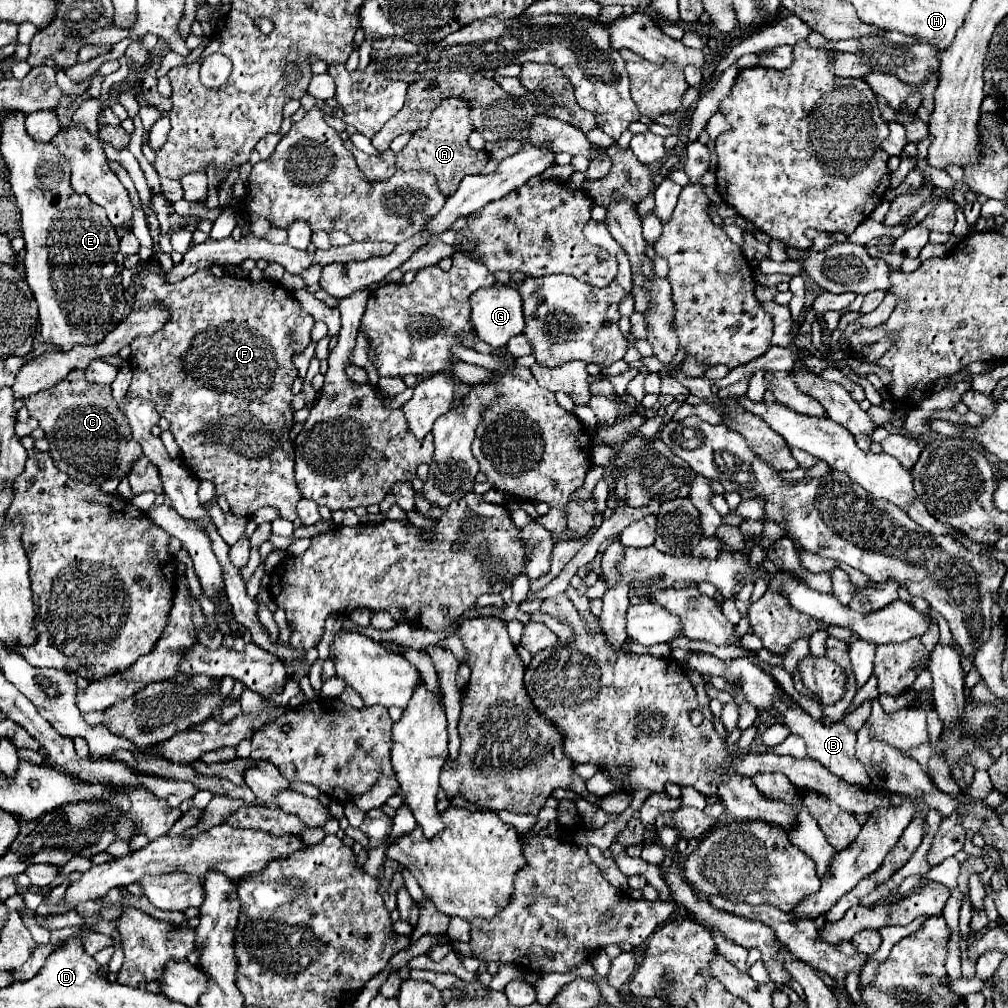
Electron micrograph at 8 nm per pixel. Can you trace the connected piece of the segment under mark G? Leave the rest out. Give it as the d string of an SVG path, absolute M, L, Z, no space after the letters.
M489 287L479 289L471 295L471 329L475 329L475 335L489 343L491 347L503 347L507 341L519 333L523 333L525 321L521 311L521 297L511 287Z

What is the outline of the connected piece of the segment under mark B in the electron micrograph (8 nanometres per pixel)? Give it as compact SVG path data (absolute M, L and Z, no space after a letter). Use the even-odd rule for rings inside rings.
M779 689L779 697L775 697L775 709L779 713L783 713L785 725L791 729L793 735L803 737L803 741L807 743L807 755L811 759L817 759L823 767L827 767L831 773L835 773L839 779L847 781L849 785L859 785L863 789L869 787L869 775L863 769L863 763L855 757L855 733L853 729L849 729L843 721L825 725L821 719L813 719L805 709L801 709L795 701L791 699L783 699L785 691Z

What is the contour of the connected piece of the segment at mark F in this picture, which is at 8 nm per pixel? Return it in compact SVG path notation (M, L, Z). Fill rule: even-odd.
M155 259L145 261L139 269L137 275L141 277L141 287L137 291L137 301L133 305L133 309L143 307L147 303L153 301L161 301L169 313L171 313L171 321L163 325L163 329L159 329L157 333L149 335L149 337L137 337L135 341L131 341L131 357L129 357L129 365L133 369L133 381L129 385L129 397L125 401L129 401L131 397L143 397L143 399L153 399L157 403L157 413L169 421L169 429L175 435L177 445L181 447L181 459L183 463L193 471L193 475L199 481L213 481L217 495L223 495L231 507L231 513L239 515L239 517L251 517L259 507L271 505L277 507L283 519L295 521L297 513L295 513L295 505L301 499L301 493L295 485L295 477L293 477L293 459L295 459L295 451L293 445L289 441L289 431L293 427L293 413L289 409L289 403L293 399L291 393L291 385L297 377L297 367L293 365L293 353L304 350L311 342L310 331L315 323L315 319L299 305L299 301L291 299L293 291L285 289L279 281L271 281L271 279L261 279L261 281L253 281L253 279L243 279L243 277L215 277L209 269L199 269L193 275L175 281L175 283L167 283L165 281L165 271L161 265L157 265ZM291 331L297 331L297 339L291 341ZM163 393L169 393L169 399L161 397Z

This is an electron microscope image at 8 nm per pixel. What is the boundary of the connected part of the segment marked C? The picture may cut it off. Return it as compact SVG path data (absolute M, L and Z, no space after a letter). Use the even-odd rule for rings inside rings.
M71 371L63 381L53 385L47 391L25 397L25 405L29 415L39 421L39 427L45 431L45 439L49 441L49 455L59 467L59 471L67 473L75 481L83 483L105 483L107 479L117 477L119 481L129 475L133 463L143 455L141 445L131 437L131 427L127 425L125 413L117 407L111 397L109 385L95 385L85 379L85 371Z

